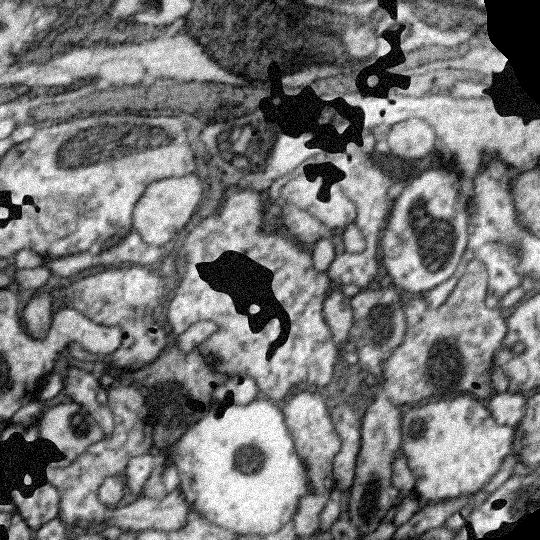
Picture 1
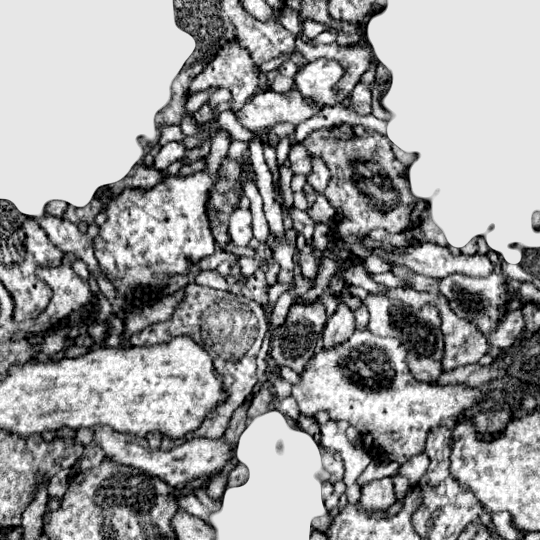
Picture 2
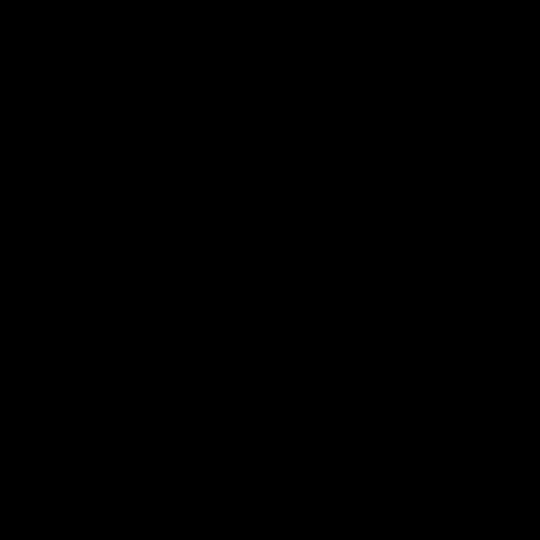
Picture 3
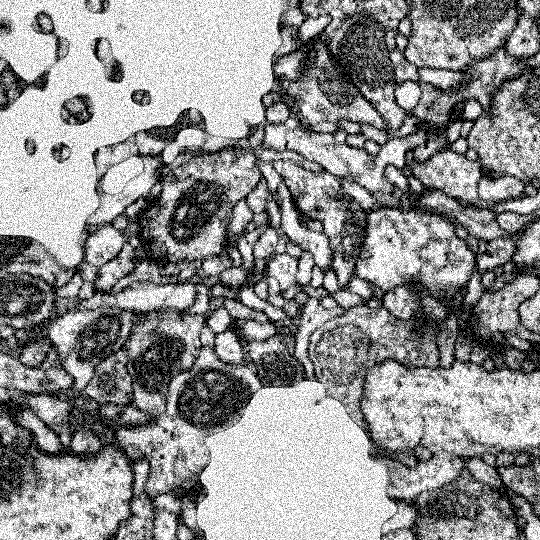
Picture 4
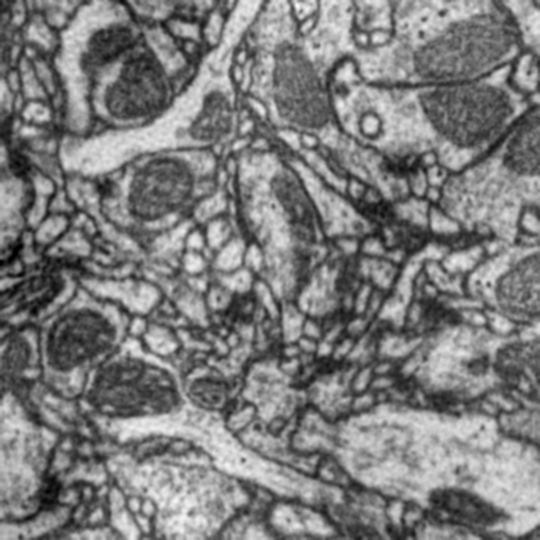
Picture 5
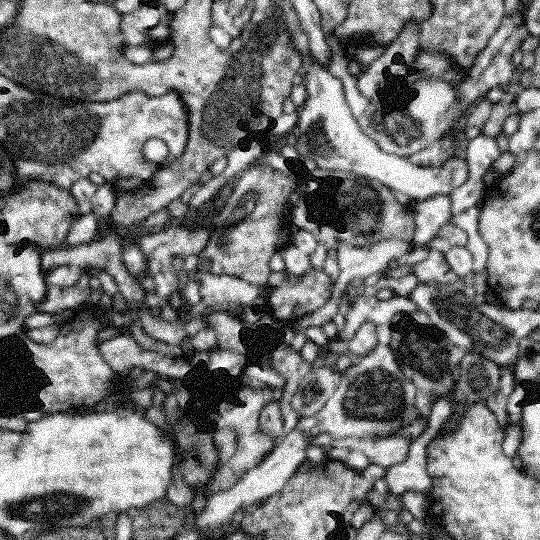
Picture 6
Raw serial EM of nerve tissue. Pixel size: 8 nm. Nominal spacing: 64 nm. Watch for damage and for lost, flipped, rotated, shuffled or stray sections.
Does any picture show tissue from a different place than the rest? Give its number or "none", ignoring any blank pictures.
1

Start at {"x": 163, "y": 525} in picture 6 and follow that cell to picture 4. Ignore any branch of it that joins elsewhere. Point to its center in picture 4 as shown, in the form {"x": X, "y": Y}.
{"x": 469, "y": 537}

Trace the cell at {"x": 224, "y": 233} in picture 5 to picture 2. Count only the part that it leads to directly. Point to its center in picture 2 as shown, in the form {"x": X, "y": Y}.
{"x": 301, "y": 222}

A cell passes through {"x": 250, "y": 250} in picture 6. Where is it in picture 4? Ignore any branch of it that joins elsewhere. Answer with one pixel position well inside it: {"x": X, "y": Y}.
{"x": 344, "y": 222}

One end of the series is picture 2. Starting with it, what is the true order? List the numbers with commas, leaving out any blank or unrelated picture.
2, 4, 5, 6

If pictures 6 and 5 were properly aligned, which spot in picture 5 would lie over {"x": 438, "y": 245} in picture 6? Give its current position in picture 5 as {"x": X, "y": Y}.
{"x": 74, "y": 219}

